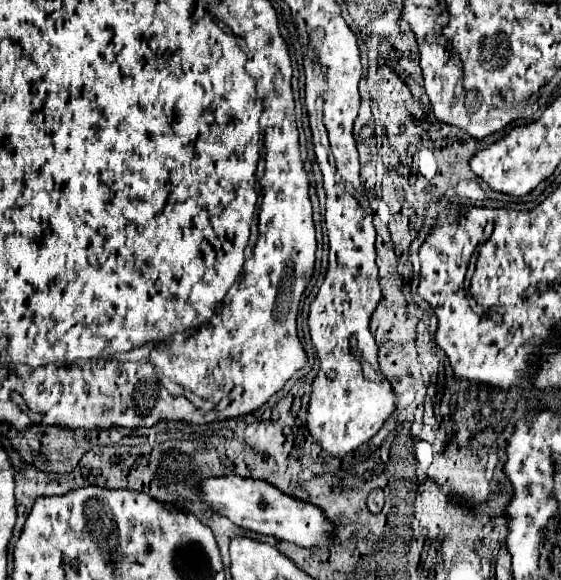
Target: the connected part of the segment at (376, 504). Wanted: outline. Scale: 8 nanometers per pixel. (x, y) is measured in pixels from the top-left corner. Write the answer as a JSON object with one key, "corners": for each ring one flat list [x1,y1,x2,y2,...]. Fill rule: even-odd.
{"corners":[[374,488,374,490,370,492,366,504,368,504,368,510,370,510,372,514,378,514,378,512,382,510,382,506,384,506,384,492,382,492,380,488]]}

